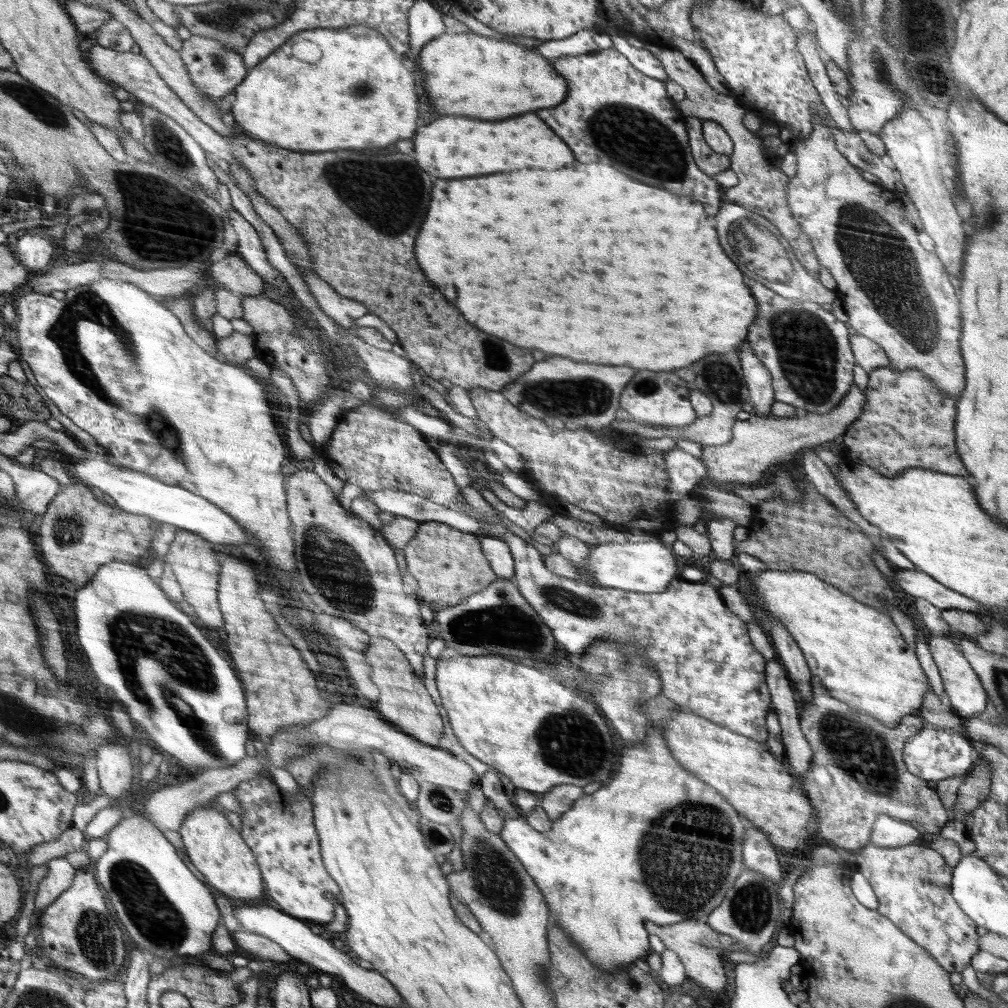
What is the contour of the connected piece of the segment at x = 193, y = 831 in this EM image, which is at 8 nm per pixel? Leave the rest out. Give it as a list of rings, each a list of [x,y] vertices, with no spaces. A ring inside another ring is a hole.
[[[216,807],[198,808],[186,818],[180,832],[191,856],[189,862],[202,872],[202,878],[211,888],[236,900],[260,900],[265,884],[261,870],[258,870],[257,860],[254,860],[255,854],[246,846],[243,832],[238,832],[230,824],[226,814],[216,810]]]

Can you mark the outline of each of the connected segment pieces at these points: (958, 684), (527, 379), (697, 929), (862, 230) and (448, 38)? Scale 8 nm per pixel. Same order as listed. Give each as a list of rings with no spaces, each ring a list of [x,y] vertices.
[[[932,636],[929,640],[929,649],[939,668],[945,691],[951,700],[954,716],[967,719],[981,713],[986,708],[988,698],[986,698],[986,692],[978,680],[977,671],[972,670],[969,659],[965,657],[963,652],[958,652],[958,648],[950,640],[946,640],[946,636]]]
[[[552,356],[544,362],[538,362],[534,370],[528,370],[519,380],[507,385],[502,391],[518,410],[534,418],[543,419],[554,416],[560,419],[568,430],[588,428],[598,430],[615,420],[618,400],[630,378],[636,374],[630,366],[600,366],[574,362],[570,358]]]
[[[689,920],[682,921],[673,925],[660,926],[653,922],[646,921],[645,929],[649,934],[658,936],[666,945],[666,948],[673,950],[678,958],[685,965],[685,972],[688,979],[710,988],[712,992],[722,992],[726,986],[726,974],[722,968],[722,950],[730,950],[732,945],[736,944],[736,940],[720,931],[714,930],[708,923]]]
[[[814,115],[813,123],[809,137],[795,141],[797,171],[787,185],[787,198],[796,220],[809,236],[822,268],[836,280],[835,291],[846,309],[848,324],[854,333],[876,342],[888,355],[892,367],[897,370],[917,368],[938,391],[946,393],[950,399],[960,400],[966,386],[958,346],[962,324],[956,290],[952,288],[942,262],[918,244],[918,232],[910,226],[908,218],[904,220],[898,198],[888,189],[880,188],[877,181],[870,184],[864,180],[852,163],[848,164],[849,159],[839,150],[831,128],[824,124],[822,117]]]
[[[473,32],[442,33],[440,37],[423,46],[419,54],[419,64],[419,70],[424,70],[421,74],[422,84],[426,88],[428,100],[440,116],[458,114],[458,116],[470,116],[470,118],[482,118],[482,120],[502,120],[514,114],[556,106],[569,94],[569,83],[561,74],[558,74],[557,70],[554,70],[552,60],[522,45],[484,37]]]

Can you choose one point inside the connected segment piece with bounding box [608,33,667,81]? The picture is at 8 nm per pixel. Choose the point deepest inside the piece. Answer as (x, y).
(642, 59)

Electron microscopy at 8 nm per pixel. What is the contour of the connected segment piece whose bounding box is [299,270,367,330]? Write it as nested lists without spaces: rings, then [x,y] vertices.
[[[309,270],[299,273],[306,281],[318,306],[321,306],[326,316],[329,316],[338,327],[350,330],[352,325],[355,324],[356,318],[360,318],[367,313],[365,304],[340,296],[331,285],[322,280],[316,273]]]

